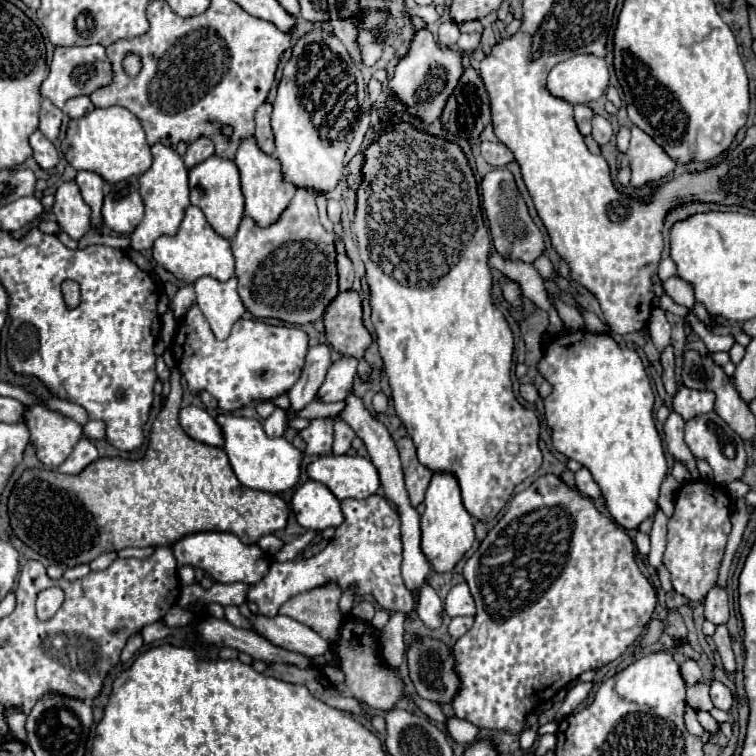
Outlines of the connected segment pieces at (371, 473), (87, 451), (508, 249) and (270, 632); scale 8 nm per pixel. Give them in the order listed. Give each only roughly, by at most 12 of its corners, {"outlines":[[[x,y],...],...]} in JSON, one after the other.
{"outlines":[[[327,454],[311,480],[339,500],[369,498],[379,474],[363,456]],[[81,438],[69,458],[57,468],[79,474],[97,460],[97,448]],[[513,174],[483,178],[483,208],[495,250],[533,262],[543,254],[539,228]],[[241,614],[269,642],[309,658],[323,656],[327,642],[289,616]]]}

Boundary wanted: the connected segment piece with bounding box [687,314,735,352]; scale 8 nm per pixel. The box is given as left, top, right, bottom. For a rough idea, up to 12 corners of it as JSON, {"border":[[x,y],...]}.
{"border":[[693,314],[687,320],[709,352],[729,352],[733,336],[709,332]]}

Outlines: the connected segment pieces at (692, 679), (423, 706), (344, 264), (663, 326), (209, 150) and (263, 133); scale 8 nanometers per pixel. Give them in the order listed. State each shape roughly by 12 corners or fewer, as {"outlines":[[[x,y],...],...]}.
{"outlines":[[[695,660],[681,664],[687,686],[701,680],[701,668]],[[411,694],[411,700],[435,722],[447,720],[437,704]],[[343,250],[337,254],[339,288],[353,284],[353,264]],[[655,308],[649,332],[655,348],[663,352],[669,346],[671,326],[665,312]],[[201,136],[189,144],[183,156],[185,166],[193,168],[215,152],[213,142]],[[271,104],[255,112],[255,138],[265,154],[275,152]]]}

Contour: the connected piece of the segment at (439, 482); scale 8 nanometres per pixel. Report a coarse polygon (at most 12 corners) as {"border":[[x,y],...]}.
{"border":[[433,472],[421,548],[437,572],[471,548],[457,478]]}

